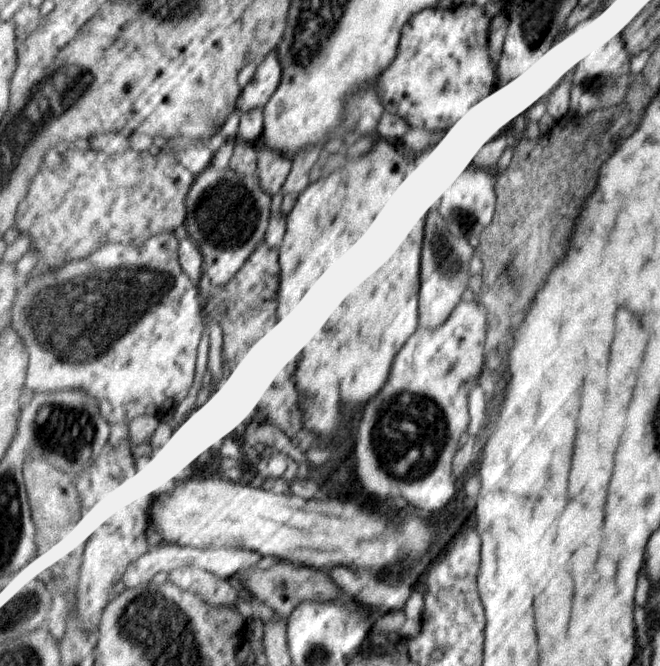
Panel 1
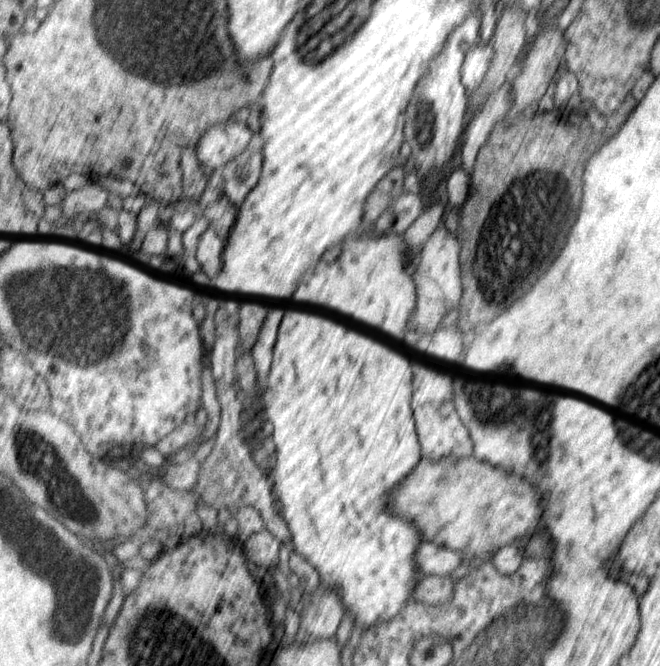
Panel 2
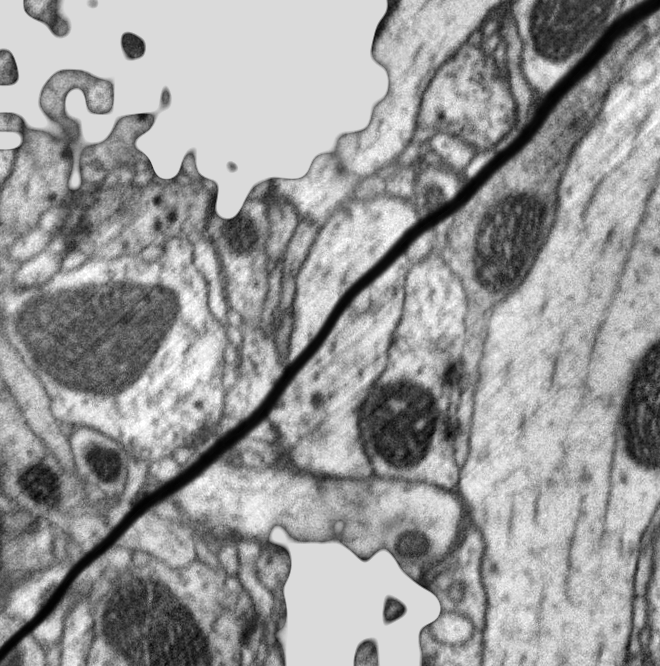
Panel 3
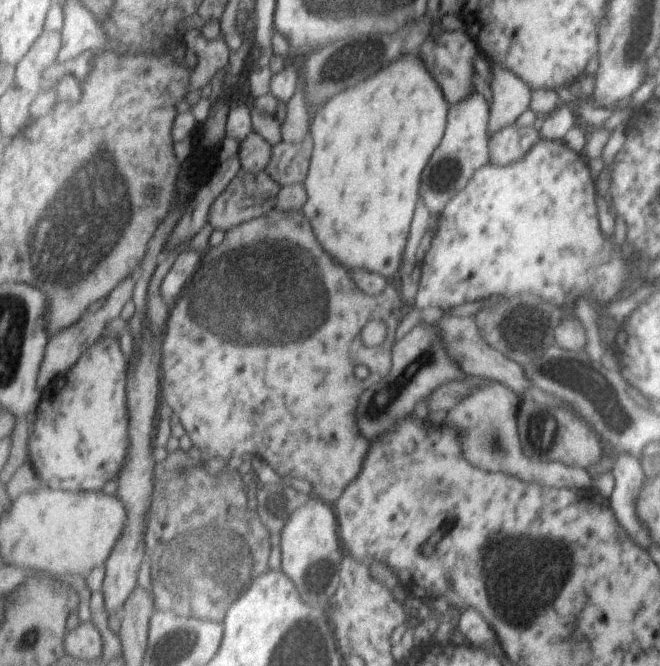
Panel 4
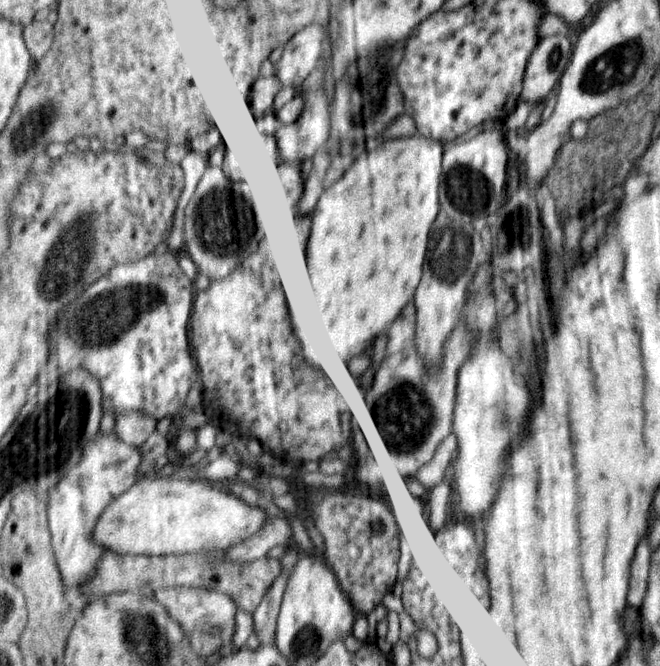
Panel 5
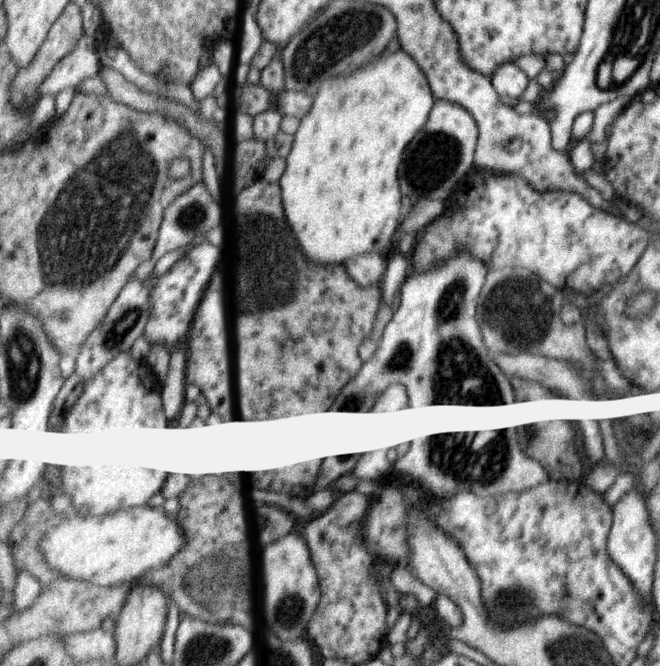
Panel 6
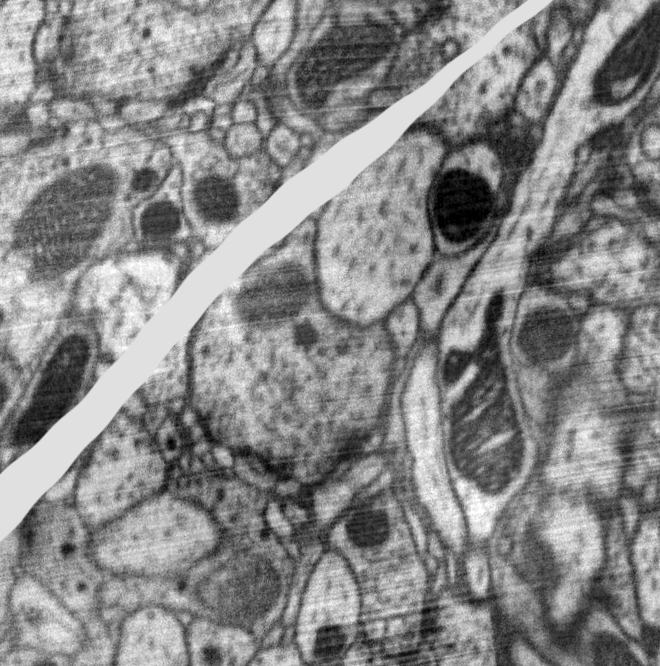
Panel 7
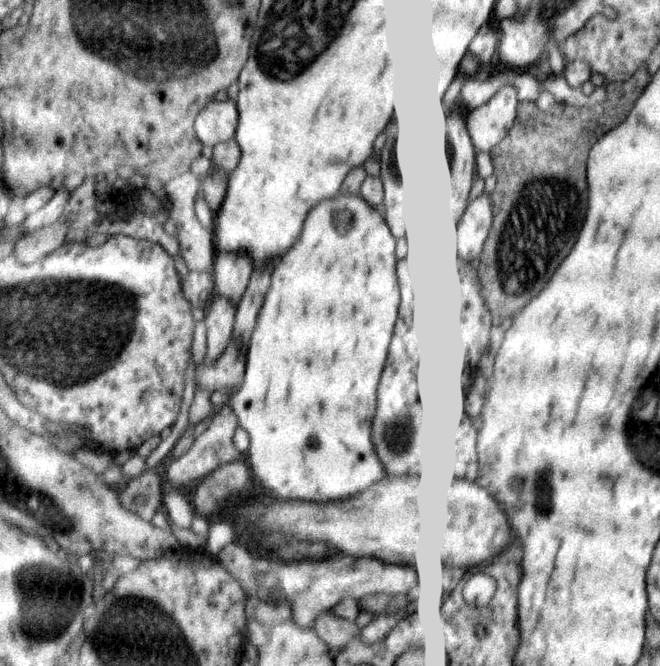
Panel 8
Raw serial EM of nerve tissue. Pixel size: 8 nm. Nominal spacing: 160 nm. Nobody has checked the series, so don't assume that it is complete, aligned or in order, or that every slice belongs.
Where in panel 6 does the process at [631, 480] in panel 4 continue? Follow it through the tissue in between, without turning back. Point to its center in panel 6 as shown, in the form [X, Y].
[634, 545]

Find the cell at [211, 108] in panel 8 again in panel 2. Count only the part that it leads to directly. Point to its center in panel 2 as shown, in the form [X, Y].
[221, 145]

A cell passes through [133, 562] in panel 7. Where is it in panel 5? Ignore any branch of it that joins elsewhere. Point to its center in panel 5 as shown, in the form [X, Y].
[159, 517]

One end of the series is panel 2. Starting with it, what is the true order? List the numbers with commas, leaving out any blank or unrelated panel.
2, 8, 3, 1, 5, 7, 6, 4

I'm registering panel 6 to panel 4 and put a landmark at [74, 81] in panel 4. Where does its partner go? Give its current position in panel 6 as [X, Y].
[96, 58]

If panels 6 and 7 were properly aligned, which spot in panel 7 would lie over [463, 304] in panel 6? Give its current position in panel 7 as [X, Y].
[488, 333]

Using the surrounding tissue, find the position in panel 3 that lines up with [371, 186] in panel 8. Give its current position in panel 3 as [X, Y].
[409, 198]

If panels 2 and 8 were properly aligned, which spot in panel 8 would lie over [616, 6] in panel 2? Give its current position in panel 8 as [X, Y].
[623, 0]

